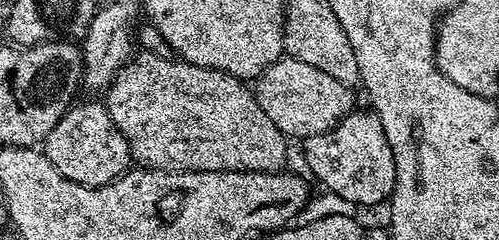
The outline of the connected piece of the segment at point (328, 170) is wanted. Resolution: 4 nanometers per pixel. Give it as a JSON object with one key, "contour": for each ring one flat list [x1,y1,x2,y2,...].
{"contour":[[352,111,332,127,329,131,318,133,306,138,303,145,303,161,307,164,306,172,312,178,320,181,322,188,329,193,341,195,353,207,359,205,379,205,390,198,395,190,395,160,393,159,393,147,389,147,389,139,385,139,385,127,381,127,381,119,373,111,359,113]]}

